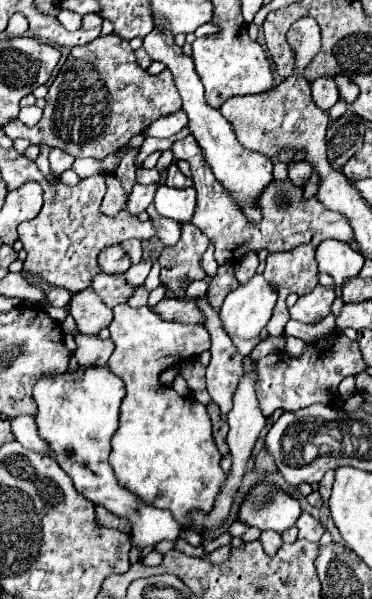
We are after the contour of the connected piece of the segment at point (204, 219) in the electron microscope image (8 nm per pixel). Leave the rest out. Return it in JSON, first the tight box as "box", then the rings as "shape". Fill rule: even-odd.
{"box":[172,135,354,265],"shape":[[[192,135],[176,141],[172,145],[172,151],[174,151],[176,159],[184,159],[190,163],[194,189],[198,193],[196,195],[196,211],[194,211],[194,217],[190,223],[196,225],[214,243],[214,259],[218,265],[234,263],[234,261],[242,259],[246,253],[260,251],[260,249],[266,249],[268,253],[272,253],[272,251],[288,251],[298,245],[304,245],[304,243],[312,243],[314,247],[318,247],[324,239],[338,239],[344,243],[354,241],[352,227],[344,215],[326,209],[324,205],[320,205],[320,201],[316,201],[316,197],[306,199],[304,189],[296,187],[290,179],[270,181],[270,185],[264,189],[264,193],[260,193],[260,197],[256,199],[256,205],[262,211],[262,219],[258,223],[248,221],[248,217],[244,217],[240,205],[236,205],[232,195],[216,181],[212,169],[208,169],[206,161],[202,157],[202,149]],[[278,193],[288,195],[286,203],[276,201]]]}

